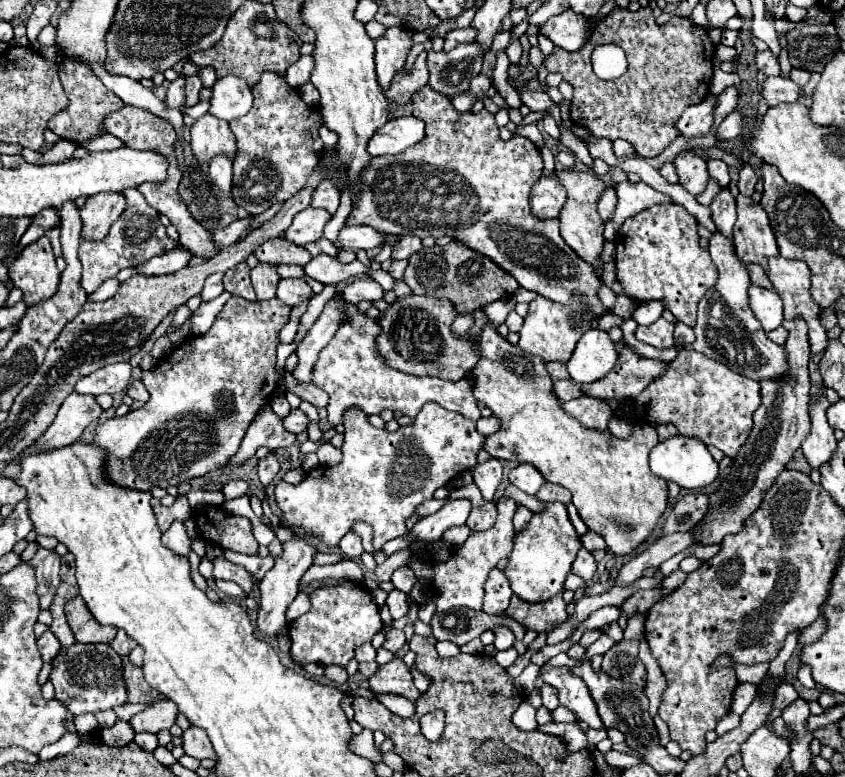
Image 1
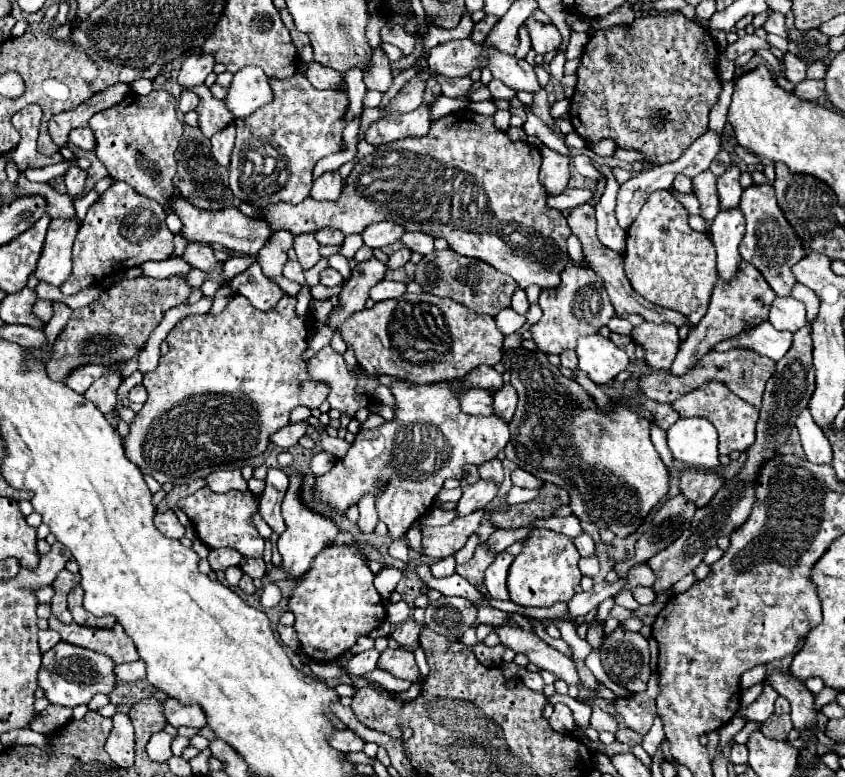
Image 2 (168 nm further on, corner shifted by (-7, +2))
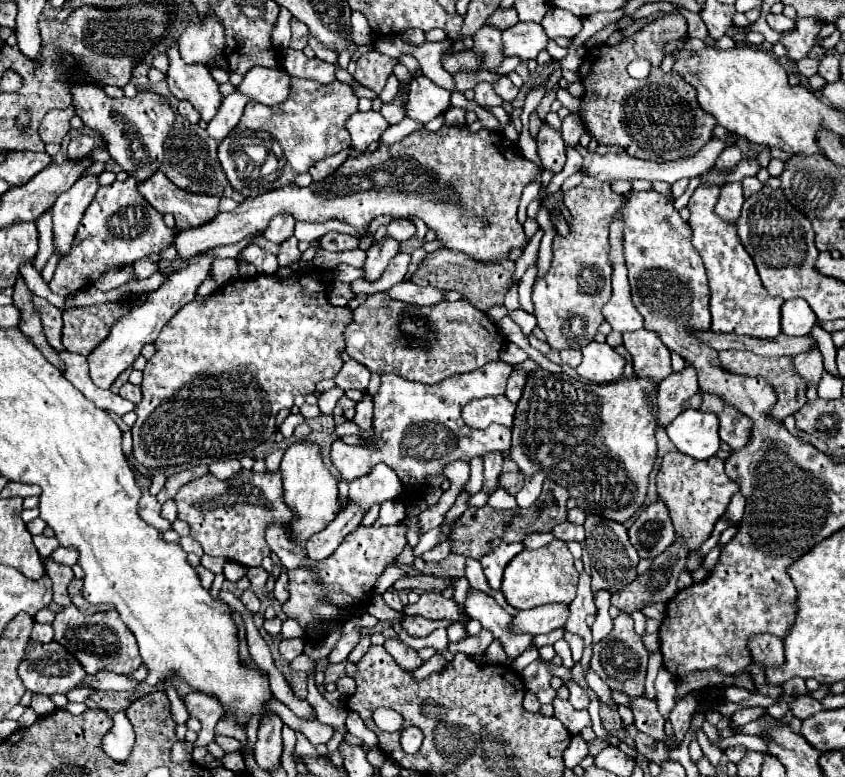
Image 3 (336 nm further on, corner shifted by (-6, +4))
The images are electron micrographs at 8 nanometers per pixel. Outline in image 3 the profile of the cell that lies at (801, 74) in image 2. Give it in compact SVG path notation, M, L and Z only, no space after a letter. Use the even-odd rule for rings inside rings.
M805 57L805 59L797 61L797 63L795 63L795 71L797 71L801 77L811 77L811 75L815 75L815 73L817 73L817 59Z

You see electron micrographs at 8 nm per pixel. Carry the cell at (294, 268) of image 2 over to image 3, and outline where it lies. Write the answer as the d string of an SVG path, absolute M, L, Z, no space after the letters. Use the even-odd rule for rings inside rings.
M291 237L291 239L287 239L285 243L279 245L277 259L279 259L281 267L287 267L287 265L291 265L291 263L295 263L295 261L301 259L301 251L297 247L297 239L295 237Z

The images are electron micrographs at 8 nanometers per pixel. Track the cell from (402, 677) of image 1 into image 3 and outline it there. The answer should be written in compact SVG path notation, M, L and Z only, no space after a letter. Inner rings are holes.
M387 639L383 647L389 651L389 655L393 655L393 659L397 661L397 665L399 665L401 669L409 671L409 673L411 673L413 669L417 669L417 667L423 663L423 661L419 659L417 651L415 651L415 649L411 649L409 645L405 645L403 641Z

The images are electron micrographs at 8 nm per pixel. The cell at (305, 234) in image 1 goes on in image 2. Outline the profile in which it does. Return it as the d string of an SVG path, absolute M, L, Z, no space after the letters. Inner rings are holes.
M320 229L320 231L316 231L316 239L320 245L342 245L344 233L340 233L336 229Z

